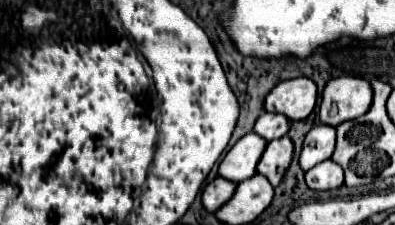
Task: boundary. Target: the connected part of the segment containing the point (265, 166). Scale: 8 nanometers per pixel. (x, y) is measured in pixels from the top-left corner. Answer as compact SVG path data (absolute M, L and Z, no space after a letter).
M280 137L280 139L268 141L266 149L258 161L256 171L260 175L264 175L274 187L278 187L278 183L282 181L290 161L292 161L292 153L294 153L294 145L292 145L290 137Z

